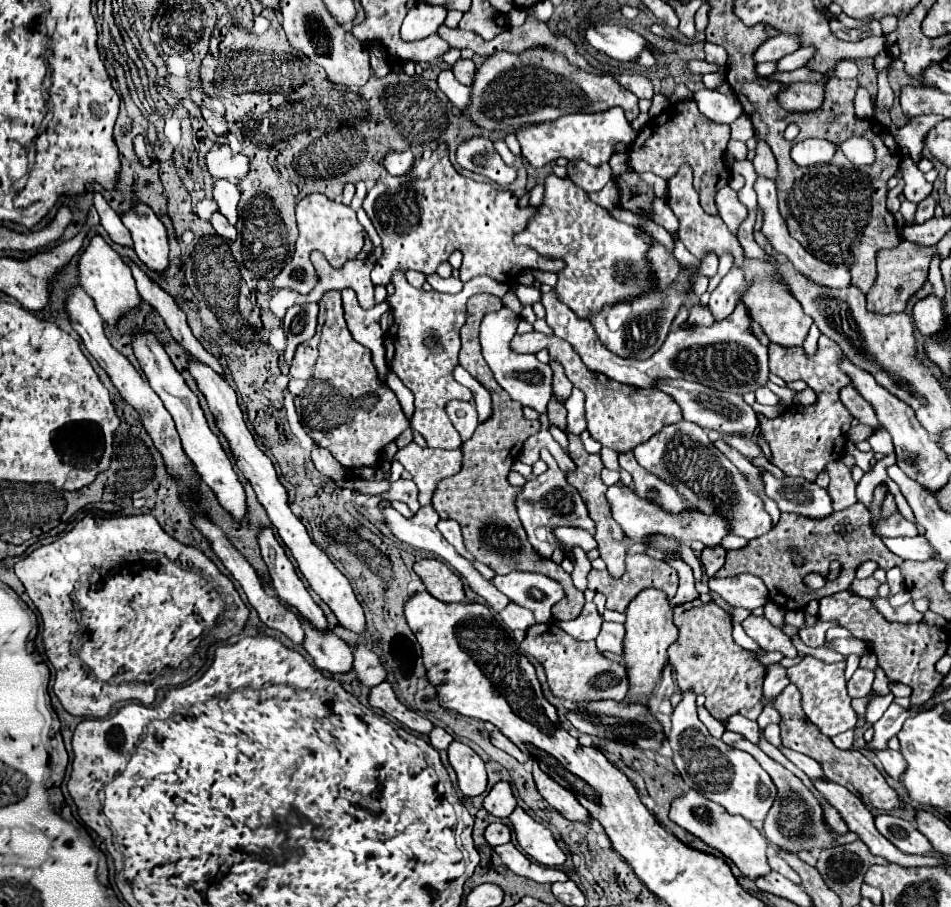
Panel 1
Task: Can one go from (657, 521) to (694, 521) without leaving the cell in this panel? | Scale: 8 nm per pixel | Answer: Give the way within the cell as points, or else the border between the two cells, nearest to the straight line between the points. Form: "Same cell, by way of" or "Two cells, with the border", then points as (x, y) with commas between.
Same cell, by way of (682, 521), (687, 519)

